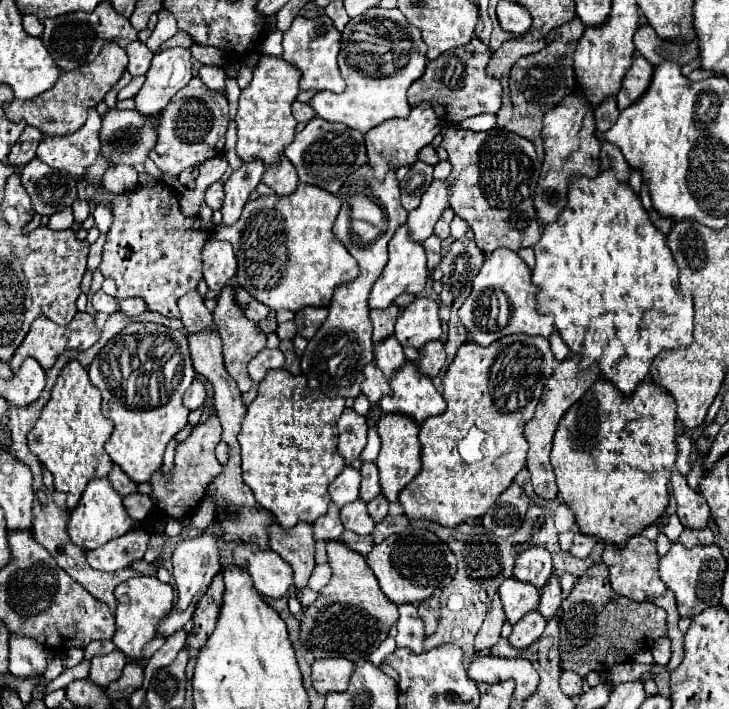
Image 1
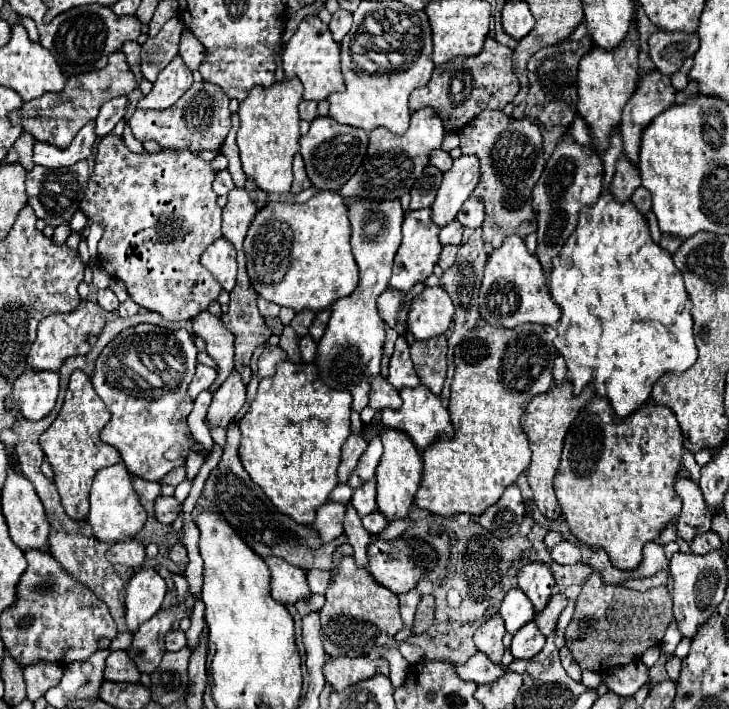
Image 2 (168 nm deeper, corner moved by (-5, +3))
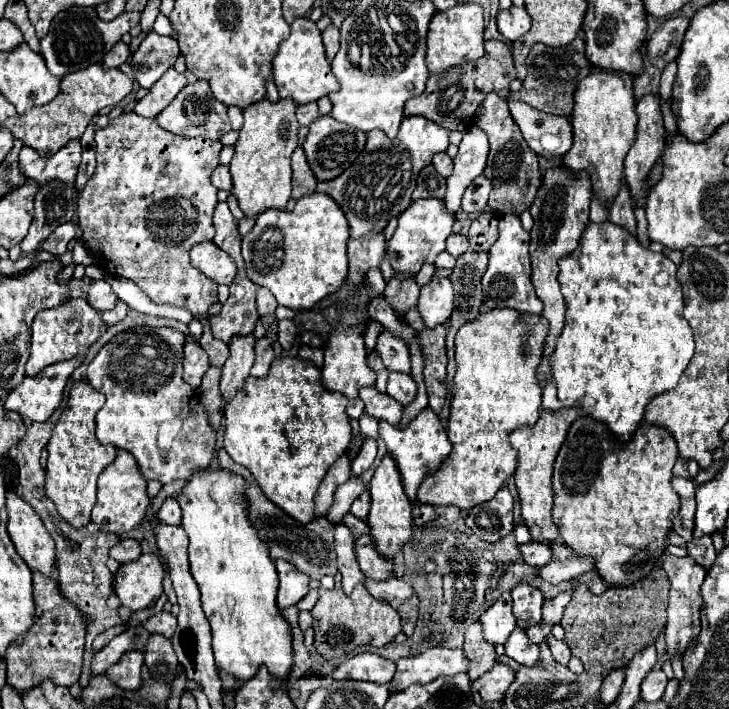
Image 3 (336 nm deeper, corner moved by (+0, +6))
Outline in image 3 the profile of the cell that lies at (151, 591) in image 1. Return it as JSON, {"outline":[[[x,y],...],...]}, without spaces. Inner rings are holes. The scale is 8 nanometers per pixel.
{"outline":[[[141,554],[135,562],[125,562],[115,574],[115,594],[129,610],[151,608],[163,594],[163,566],[155,554]]]}

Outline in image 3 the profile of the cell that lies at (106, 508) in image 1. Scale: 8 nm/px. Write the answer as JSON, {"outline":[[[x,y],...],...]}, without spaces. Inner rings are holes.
{"outline":[[[119,450],[117,458],[113,464],[109,464],[101,476],[99,476],[99,484],[97,484],[97,504],[93,506],[93,514],[91,520],[101,528],[101,530],[109,530],[109,532],[127,532],[133,530],[135,526],[141,524],[141,520],[145,518],[147,506],[151,504],[151,498],[147,496],[147,482],[141,476],[141,470],[137,466],[137,460],[133,458],[131,452],[127,450]]]}

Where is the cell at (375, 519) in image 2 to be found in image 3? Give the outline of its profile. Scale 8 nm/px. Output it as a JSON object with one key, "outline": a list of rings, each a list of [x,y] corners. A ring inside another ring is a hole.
{"outline":[[[345,514],[345,516],[343,516],[343,520],[341,520],[341,524],[343,524],[343,526],[347,526],[347,528],[353,532],[353,536],[361,536],[361,534],[369,532],[367,522],[357,520],[353,514]]]}

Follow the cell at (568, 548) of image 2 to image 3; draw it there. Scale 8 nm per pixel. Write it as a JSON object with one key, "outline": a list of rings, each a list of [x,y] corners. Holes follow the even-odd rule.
{"outline":[[[533,542],[519,544],[519,550],[529,566],[543,566],[553,558],[551,548],[545,548],[545,544],[533,544]]]}

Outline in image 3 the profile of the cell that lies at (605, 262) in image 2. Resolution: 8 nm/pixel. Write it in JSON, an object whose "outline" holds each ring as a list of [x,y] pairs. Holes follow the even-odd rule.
{"outline":[[[611,222],[589,224],[577,250],[559,260],[559,284],[565,298],[565,328],[551,356],[553,380],[563,408],[581,406],[593,420],[607,424],[611,434],[627,442],[643,420],[647,404],[661,392],[673,390],[685,372],[695,340],[689,322],[683,318],[683,292],[677,279],[677,266],[665,256],[643,248],[635,236]]]}

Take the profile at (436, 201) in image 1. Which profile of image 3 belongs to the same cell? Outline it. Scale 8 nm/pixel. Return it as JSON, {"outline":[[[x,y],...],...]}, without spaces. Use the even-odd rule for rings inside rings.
{"outline":[[[469,126],[465,130],[463,142],[459,144],[459,154],[455,156],[455,170],[447,178],[445,206],[449,206],[451,212],[459,210],[465,188],[473,182],[473,178],[477,178],[485,170],[487,154],[489,154],[487,134],[477,126]]]}

